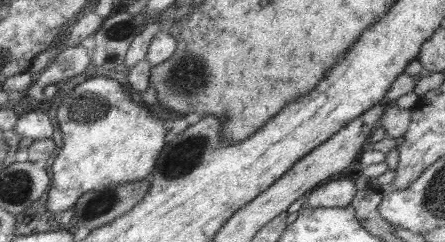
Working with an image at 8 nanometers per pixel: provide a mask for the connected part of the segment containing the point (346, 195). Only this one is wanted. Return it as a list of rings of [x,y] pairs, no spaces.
[[[336,177],[314,187],[307,197],[306,206],[312,209],[349,206],[356,192],[353,178]]]

